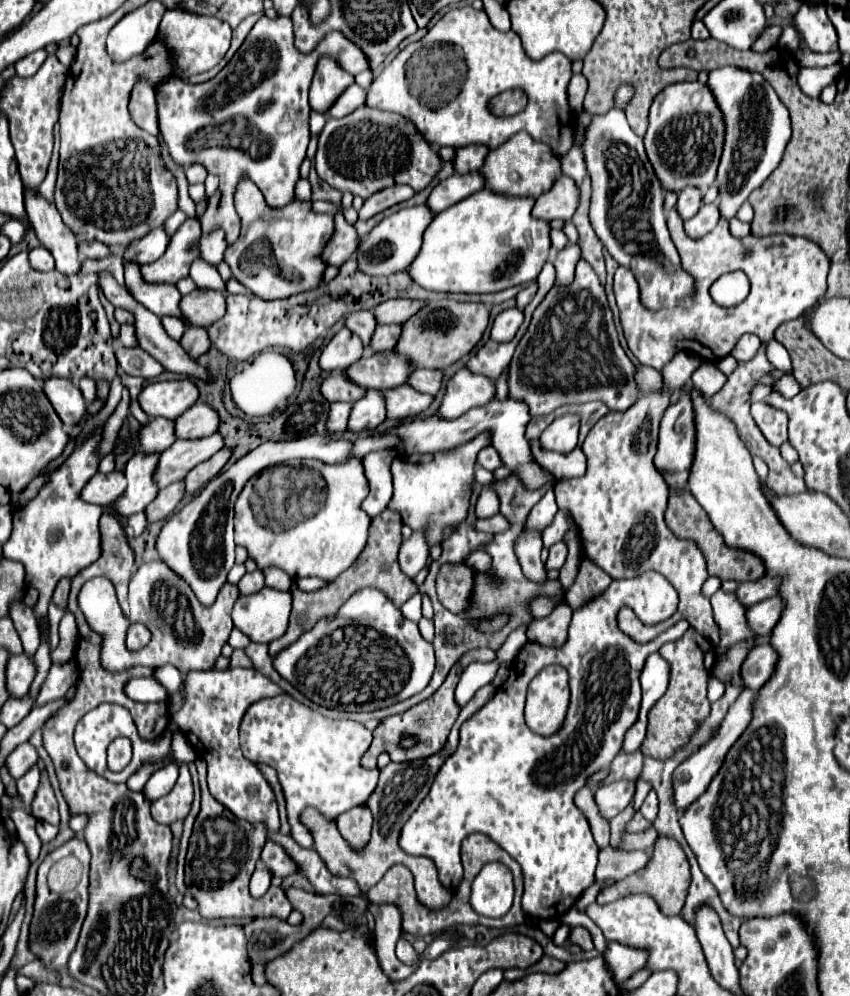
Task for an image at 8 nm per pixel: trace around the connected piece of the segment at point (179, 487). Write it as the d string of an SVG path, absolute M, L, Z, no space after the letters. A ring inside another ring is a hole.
M176 481L168 487L164 487L158 497L152 501L152 505L146 507L146 515L148 515L148 523L154 521L162 521L166 517L170 517L170 513L186 499L186 489L184 489L184 481Z

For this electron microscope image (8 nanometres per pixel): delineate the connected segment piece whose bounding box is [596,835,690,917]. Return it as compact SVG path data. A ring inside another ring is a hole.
M660 835L656 839L650 863L642 871L622 879L622 881L616 881L612 887L606 887L598 895L596 903L604 905L604 903L616 901L620 897L636 895L636 893L650 893L650 897L656 901L656 905L660 905L660 909L664 909L664 913L668 913L668 917L670 917L670 915L680 913L680 909L684 905L684 899L686 899L686 893L688 893L688 885L690 885L690 865L686 861L684 851L680 851L680 845L674 839L668 839L668 837Z

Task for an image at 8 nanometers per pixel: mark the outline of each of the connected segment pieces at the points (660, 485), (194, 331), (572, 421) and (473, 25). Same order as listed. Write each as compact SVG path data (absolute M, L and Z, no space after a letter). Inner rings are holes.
M652 393L652 395L642 395L638 401L624 413L608 413L604 415L588 433L582 451L588 457L588 471L580 479L564 479L554 483L556 491L556 501L560 509L568 509L580 529L582 537L582 549L584 555L588 555L598 567L602 567L612 579L632 579L638 577L640 573L652 569L660 571L672 585L676 585L676 591L680 593L680 605L678 611L666 619L664 623L658 625L644 625L629 607L620 609L617 615L618 627L632 637L638 643L648 643L654 637L658 637L662 631L666 631L672 623L686 619L700 635L706 639L714 641L714 645L720 641L718 637L718 625L714 623L712 617L712 605L710 599L702 595L702 585L708 579L708 569L706 569L706 559L700 547L690 541L690 539L678 539L666 525L664 521L664 511L666 511L666 501L668 501L668 485L662 477L662 473L654 465L654 455L656 455L656 441L658 441L658 429L660 429L660 417L664 415L664 409L670 405L670 393Z
M188 327L180 345L184 347L184 351L192 357L198 359L200 355L204 355L210 349L210 341L208 341L208 331L202 327Z
M564 413L544 429L544 433L540 435L540 443L544 449L570 453L578 443L578 429L580 429L580 415Z
M460 7L448 11L426 37L418 43L410 43L404 51L396 55L396 59L386 65L386 69L372 81L366 105L392 111L408 117L424 135L430 145L436 147L464 147L464 145L488 145L490 149L500 147L508 137L520 131L528 131L536 141L542 141L554 149L558 155L566 155L574 141L574 127L566 127L566 135L562 131L560 113L566 113L566 119L572 115L568 105L568 83L572 77L572 61L562 53L550 53L540 61L532 61L520 43L520 37L512 31L502 33L492 27L488 15L484 11L476 11L474 7ZM522 89L528 95L528 105L522 113L514 117L496 117L486 107L490 97L508 91Z

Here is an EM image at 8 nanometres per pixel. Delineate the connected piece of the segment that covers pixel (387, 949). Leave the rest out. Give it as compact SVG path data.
M384 903L384 905L376 905L370 907L370 911L374 913L374 919L378 921L378 935L374 937L374 947L376 947L376 955L378 961L382 965L382 971L392 979L406 979L412 975L414 967L400 963L394 947L396 941L402 933L402 913L394 903Z

